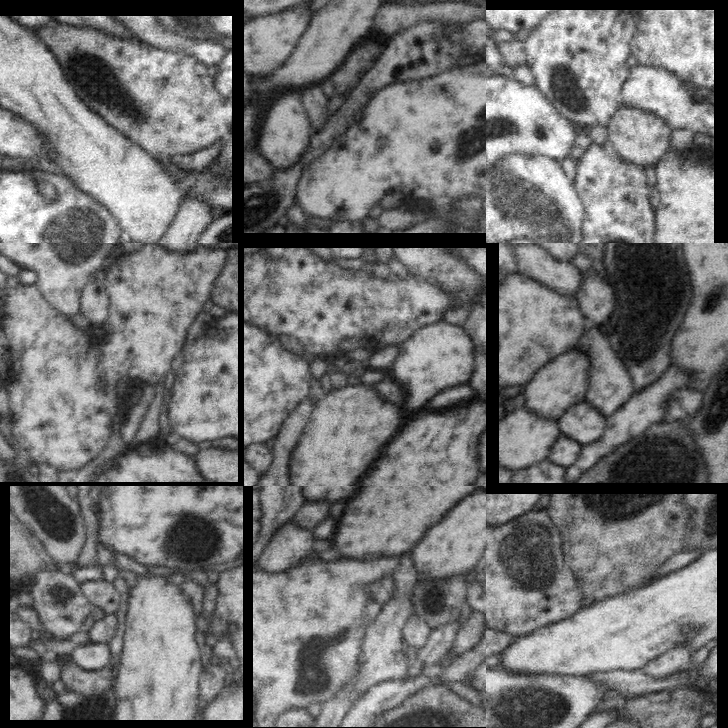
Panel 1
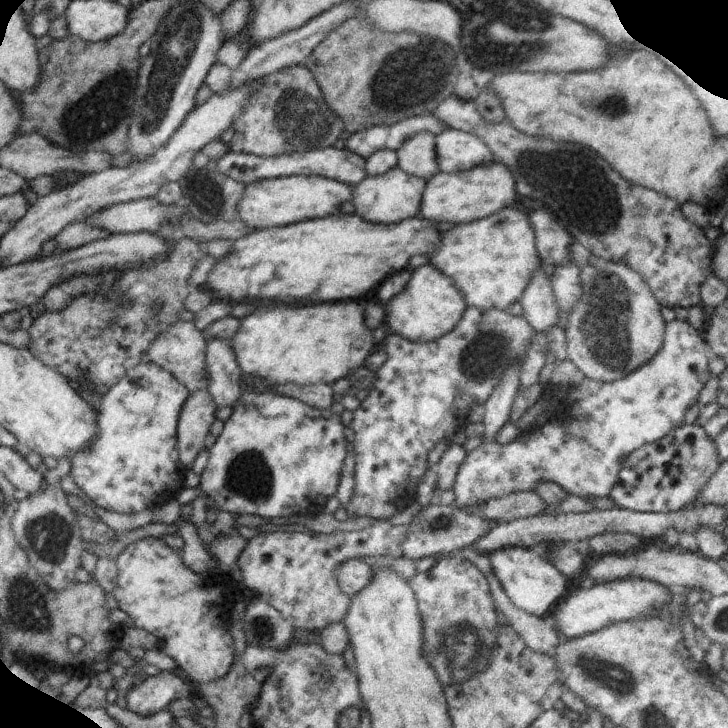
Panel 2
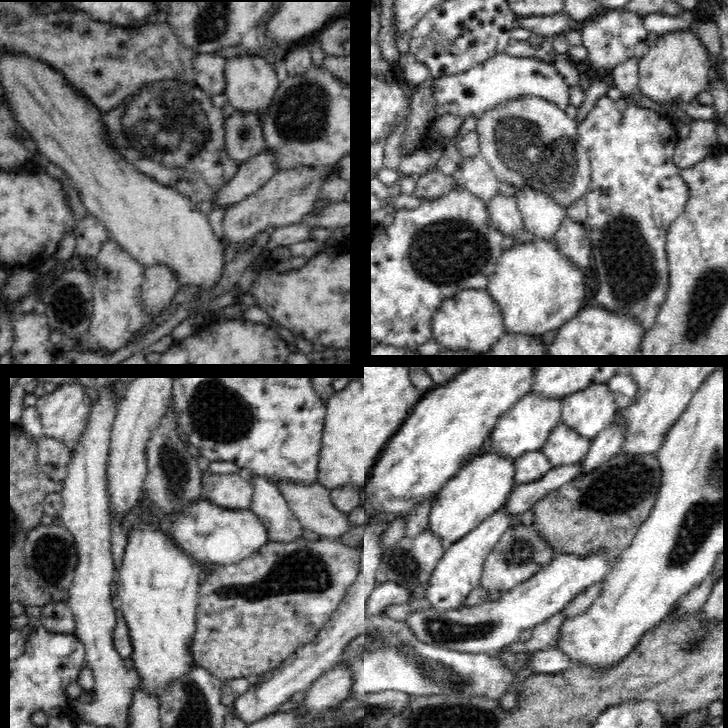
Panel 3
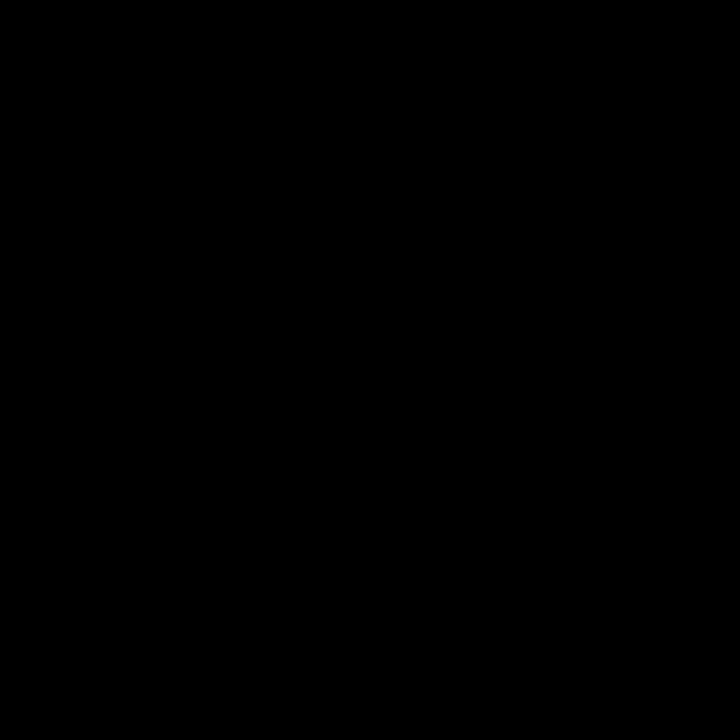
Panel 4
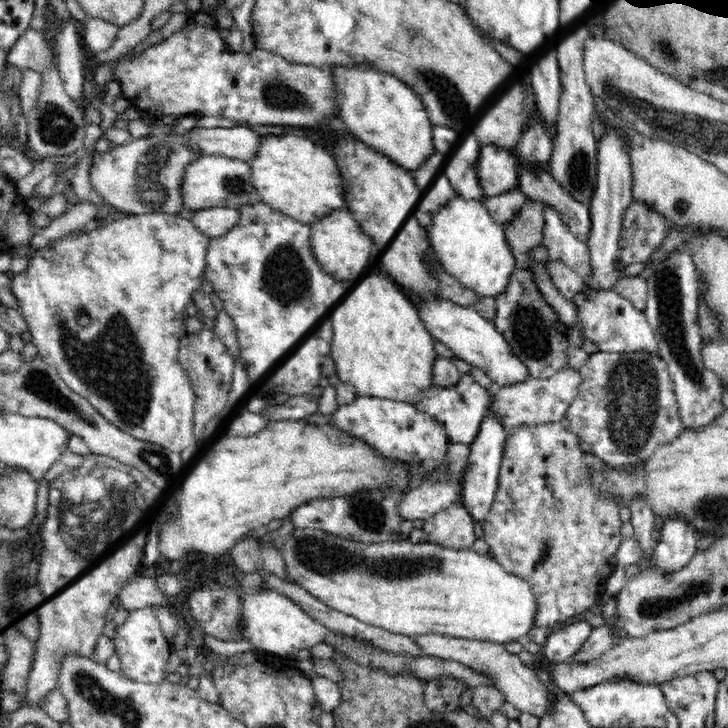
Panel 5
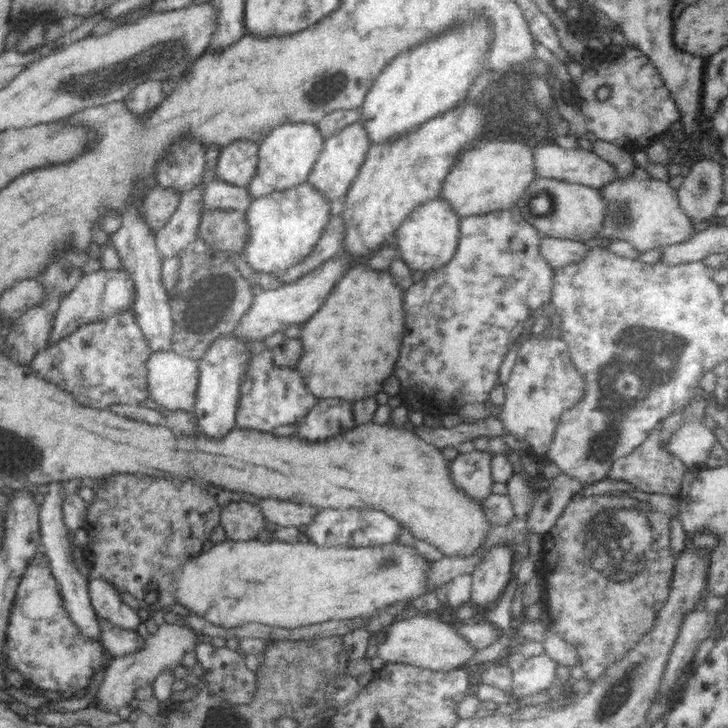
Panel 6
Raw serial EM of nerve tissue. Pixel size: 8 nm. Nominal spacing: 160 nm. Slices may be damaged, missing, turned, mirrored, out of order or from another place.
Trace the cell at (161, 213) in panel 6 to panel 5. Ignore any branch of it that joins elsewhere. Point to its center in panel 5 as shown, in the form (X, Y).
(535, 184)

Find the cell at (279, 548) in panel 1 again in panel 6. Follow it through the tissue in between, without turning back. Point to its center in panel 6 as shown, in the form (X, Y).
(280, 512)

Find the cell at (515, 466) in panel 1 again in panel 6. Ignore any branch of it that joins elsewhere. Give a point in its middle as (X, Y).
(342, 153)

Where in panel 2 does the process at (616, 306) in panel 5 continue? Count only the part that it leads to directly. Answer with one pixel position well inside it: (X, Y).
(344, 165)

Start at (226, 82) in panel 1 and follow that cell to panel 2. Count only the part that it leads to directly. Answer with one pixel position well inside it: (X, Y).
(581, 610)

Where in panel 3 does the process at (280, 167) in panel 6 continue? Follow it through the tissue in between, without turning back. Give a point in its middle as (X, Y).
(587, 412)

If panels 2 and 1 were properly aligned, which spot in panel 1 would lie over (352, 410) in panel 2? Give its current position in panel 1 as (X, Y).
(321, 353)

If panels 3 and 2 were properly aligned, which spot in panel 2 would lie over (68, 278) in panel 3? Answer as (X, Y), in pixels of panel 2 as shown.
(282, 648)

